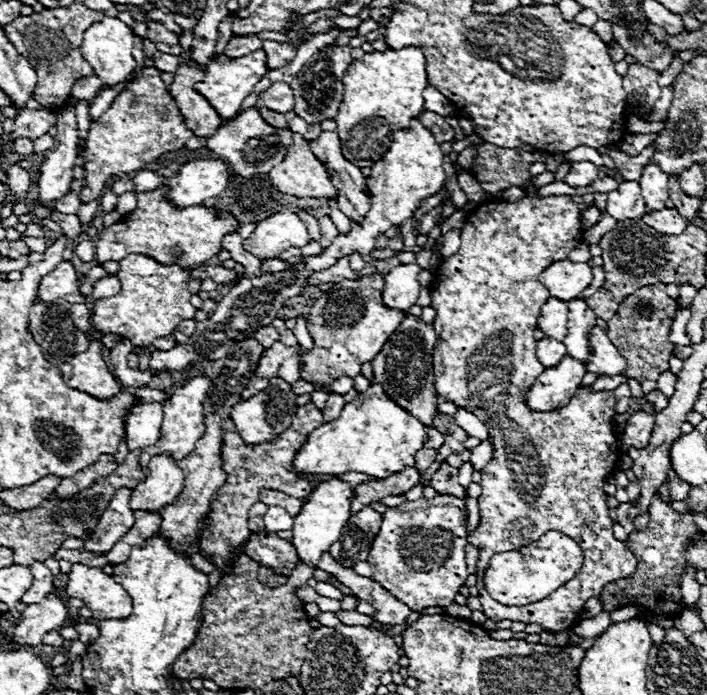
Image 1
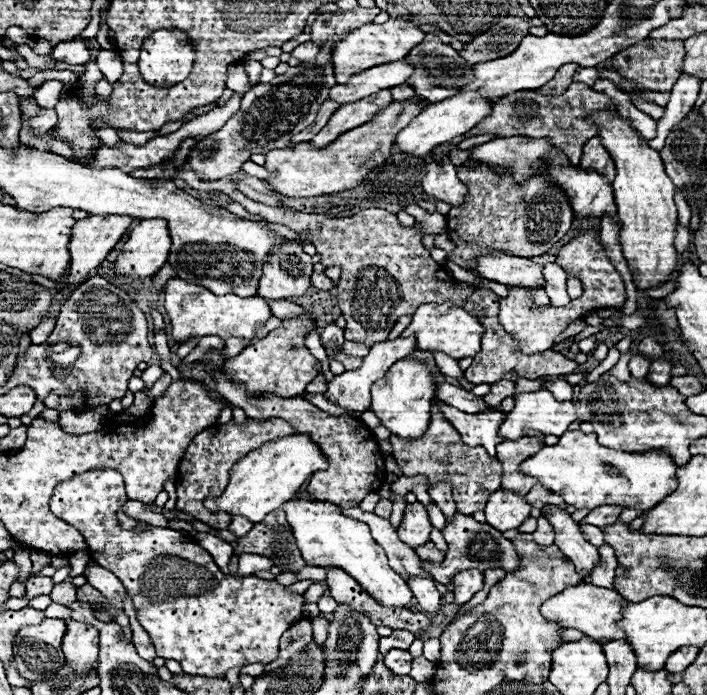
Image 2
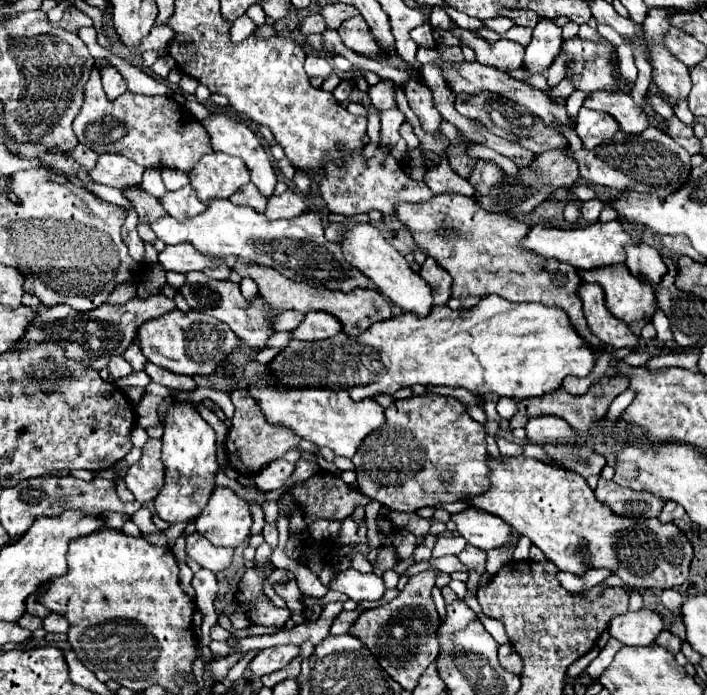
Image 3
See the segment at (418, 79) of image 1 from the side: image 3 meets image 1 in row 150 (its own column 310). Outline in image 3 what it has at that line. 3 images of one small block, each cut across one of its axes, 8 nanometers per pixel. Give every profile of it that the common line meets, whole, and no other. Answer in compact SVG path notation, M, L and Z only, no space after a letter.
M486 296L482 298L474 308L470 308L468 312L458 312L458 310L450 310L448 306L436 306L428 316L418 318L410 312L384 320L384 322L376 322L372 324L366 332L362 332L362 336L346 336L346 334L336 334L328 340L322 342L298 342L294 340L294 344L286 346L272 362L272 376L278 376L280 382L290 384L294 388L298 386L314 386L314 388L330 388L330 390L348 390L352 392L354 400L360 398L372 398L376 394L394 394L400 388L410 388L414 384L434 384L434 386L450 386L450 388L466 388L474 394L498 394L514 398L514 400L524 400L524 398L532 398L532 396L542 396L548 392L554 392L562 386L566 376L576 376L576 378L584 378L592 372L596 364L596 348L588 348L588 344L584 344L584 340L580 340L578 332L572 328L568 316L564 316L564 312L560 312L560 308L548 308L544 304L512 304L500 296Z

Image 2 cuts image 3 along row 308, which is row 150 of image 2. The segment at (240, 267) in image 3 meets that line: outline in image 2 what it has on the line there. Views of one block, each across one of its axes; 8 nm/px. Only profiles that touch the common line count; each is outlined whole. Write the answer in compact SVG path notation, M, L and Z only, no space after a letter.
M414 98L394 100L388 108L382 108L378 114L374 114L370 122L338 136L338 140L334 140L334 144L330 144L328 148L316 150L306 142L306 144L298 144L292 150L276 148L272 152L266 152L264 168L270 172L268 184L276 188L276 192L280 192L282 196L290 196L290 198L314 198L314 196L352 190L358 184L362 184L364 178L374 168L386 162L398 132L406 128L410 120L422 112L422 108L424 106L420 102L414 102Z

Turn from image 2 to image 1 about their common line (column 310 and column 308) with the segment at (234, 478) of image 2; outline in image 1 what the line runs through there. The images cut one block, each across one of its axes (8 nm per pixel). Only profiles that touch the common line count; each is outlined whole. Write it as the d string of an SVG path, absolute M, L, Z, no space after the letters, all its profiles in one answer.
M370 384L366 392L356 394L352 404L342 408L342 414L312 430L308 442L300 448L300 456L294 458L294 468L302 474L344 474L360 472L374 478L386 478L400 472L406 466L414 466L414 454L426 442L426 426L400 408L378 384Z

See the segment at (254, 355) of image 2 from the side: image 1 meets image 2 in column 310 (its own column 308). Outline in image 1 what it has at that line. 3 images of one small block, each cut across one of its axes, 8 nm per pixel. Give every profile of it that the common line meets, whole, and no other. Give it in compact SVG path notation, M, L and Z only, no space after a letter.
M370 274L360 276L358 280L344 280L334 284L332 290L324 292L316 304L310 308L306 318L310 336L314 340L314 348L310 354L302 354L304 366L300 368L300 376L308 382L326 382L340 376L354 378L360 374L360 366L364 362L372 362L374 356L382 350L386 340L396 332L406 312L392 310L382 302L384 276Z

